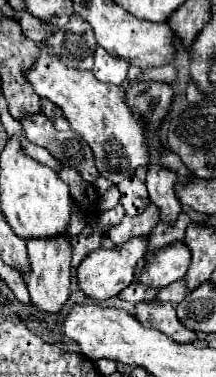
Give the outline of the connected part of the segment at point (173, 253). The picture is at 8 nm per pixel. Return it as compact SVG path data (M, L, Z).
M181 243L167 245L165 249L145 255L145 267L141 271L141 277L137 275L137 283L161 289L183 279L187 267L189 267L189 249L185 249L185 245Z

